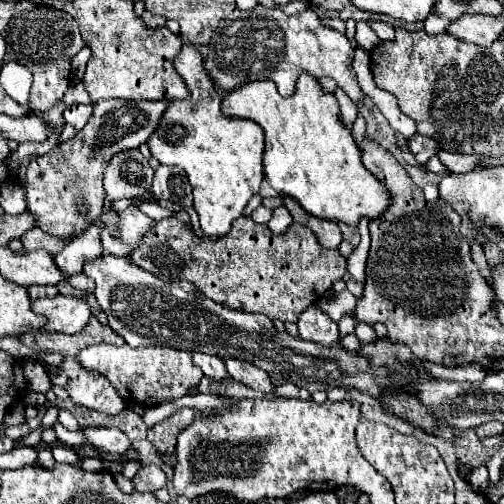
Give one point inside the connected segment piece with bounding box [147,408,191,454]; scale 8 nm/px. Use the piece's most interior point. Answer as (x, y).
(163, 436)

